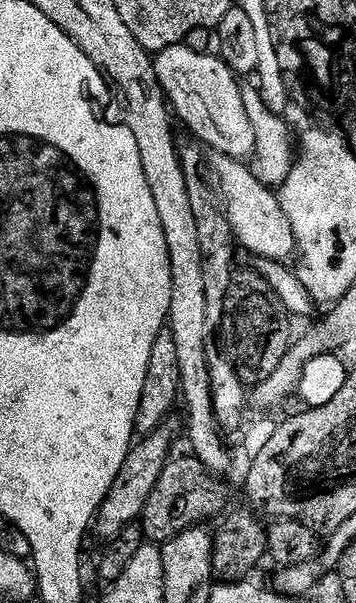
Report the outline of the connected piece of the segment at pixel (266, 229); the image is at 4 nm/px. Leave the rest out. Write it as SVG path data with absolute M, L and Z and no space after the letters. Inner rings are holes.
M212 154L209 159L209 171L213 176L217 194L227 212L235 237L240 248L252 251L263 259L287 259L296 254L293 225L289 225L289 217L285 217L285 209L281 209L278 194L272 188L261 185L251 172L246 162L228 155Z

